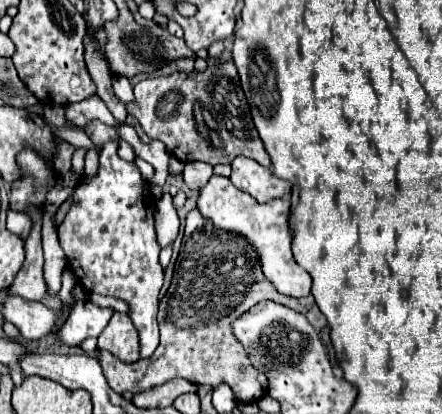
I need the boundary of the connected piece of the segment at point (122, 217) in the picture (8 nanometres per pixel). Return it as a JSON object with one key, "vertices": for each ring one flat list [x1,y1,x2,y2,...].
{"vertices":[[117,142,105,144,99,154,99,172,97,178,89,182,81,182,73,194,73,206,61,222,57,234,61,248,65,250,71,272,77,282,95,294,113,296,129,304,129,318,139,334,139,356,149,358,159,346,159,330,157,330,157,304,159,304,159,288,163,284,163,268,159,264,159,244,153,226,153,198,149,184,141,178,141,172,133,162,125,162,117,156]]}

